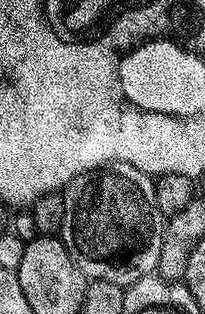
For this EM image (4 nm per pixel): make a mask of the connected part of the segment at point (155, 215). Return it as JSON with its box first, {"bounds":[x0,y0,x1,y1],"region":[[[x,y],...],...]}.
{"bounds":[58,163,166,286],"region":[[[117,163],[84,172],[63,189],[66,218],[58,235],[88,280],[127,286],[155,273],[166,223],[154,198],[155,189],[147,172]]]}

